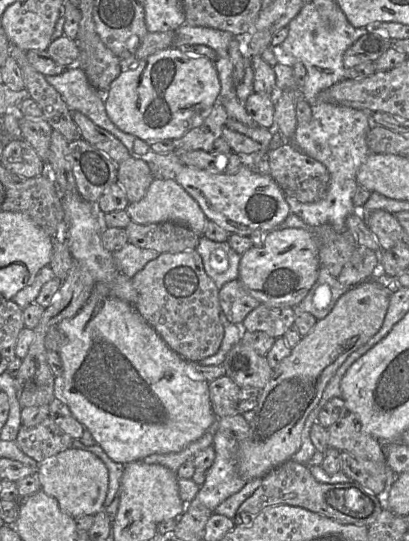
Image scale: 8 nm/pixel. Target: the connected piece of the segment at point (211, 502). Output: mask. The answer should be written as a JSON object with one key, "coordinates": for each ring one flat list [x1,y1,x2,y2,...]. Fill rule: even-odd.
{"coordinates":[[218,428,212,446,215,459,206,472,202,486,190,478,179,479,178,488,184,503,190,503,191,506,204,505,214,513,219,504,239,492,247,481,237,473,238,441,228,437]]}

